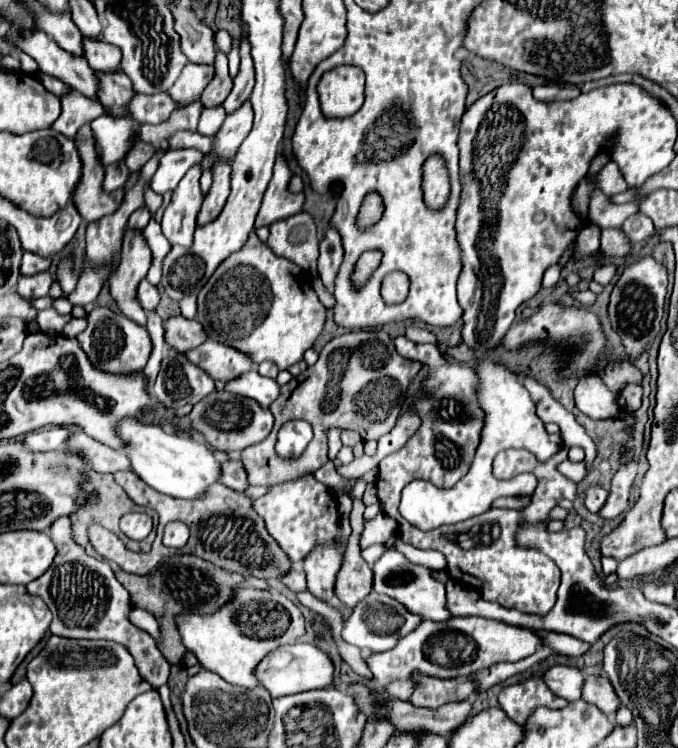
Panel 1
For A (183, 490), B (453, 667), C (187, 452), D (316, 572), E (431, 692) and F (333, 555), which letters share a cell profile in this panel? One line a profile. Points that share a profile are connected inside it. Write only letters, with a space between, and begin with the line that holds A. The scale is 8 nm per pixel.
A C
B
D F
E

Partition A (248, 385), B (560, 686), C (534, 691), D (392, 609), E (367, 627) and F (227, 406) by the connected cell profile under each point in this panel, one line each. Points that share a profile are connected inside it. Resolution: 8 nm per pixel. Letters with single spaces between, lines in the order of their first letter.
A
B
C
D E
F

